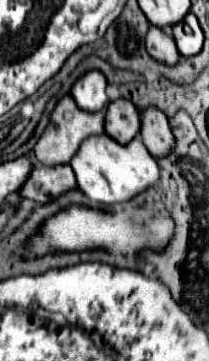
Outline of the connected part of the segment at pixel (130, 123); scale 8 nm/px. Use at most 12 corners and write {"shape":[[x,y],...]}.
{"shape":[[127,99],[107,105],[105,133],[127,145],[141,129]]}

